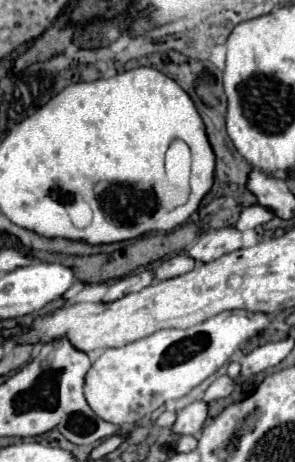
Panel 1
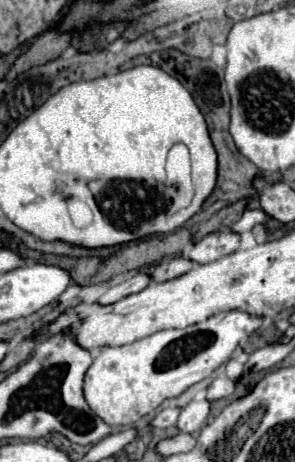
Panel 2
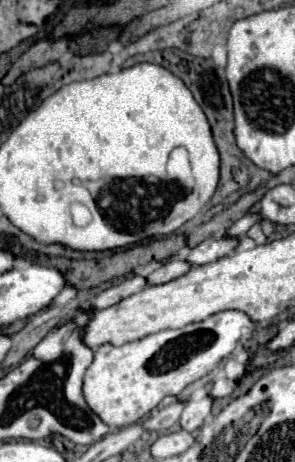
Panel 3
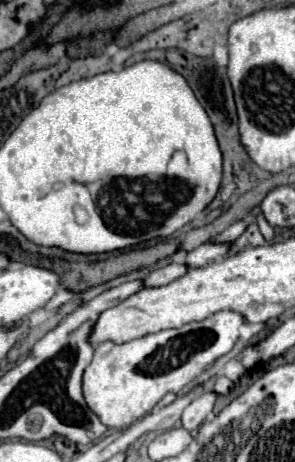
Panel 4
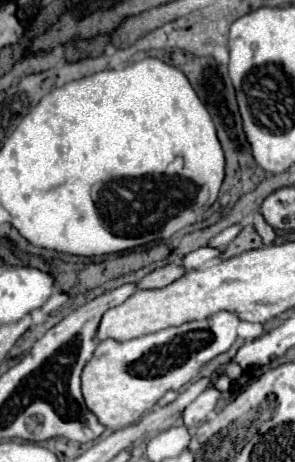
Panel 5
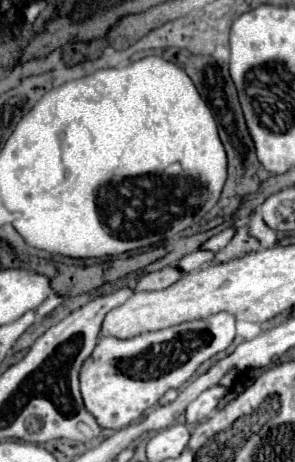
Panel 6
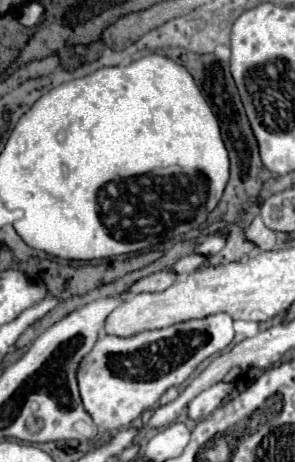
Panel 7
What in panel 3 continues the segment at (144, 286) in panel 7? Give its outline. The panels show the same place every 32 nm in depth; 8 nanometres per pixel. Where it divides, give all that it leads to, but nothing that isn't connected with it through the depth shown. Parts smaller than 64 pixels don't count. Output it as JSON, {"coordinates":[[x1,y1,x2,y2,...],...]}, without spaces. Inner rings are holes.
{"coordinates":[[168,260,148,276,148,282,150,284,166,284,166,282,186,274,190,268,192,268,192,264,186,260]]}

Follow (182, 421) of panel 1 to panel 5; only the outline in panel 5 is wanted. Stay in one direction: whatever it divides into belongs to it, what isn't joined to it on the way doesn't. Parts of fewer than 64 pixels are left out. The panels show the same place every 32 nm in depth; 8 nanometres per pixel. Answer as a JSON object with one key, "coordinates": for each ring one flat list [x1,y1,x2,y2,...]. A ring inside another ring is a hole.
{"coordinates":[[216,388,204,390,204,392,184,410,184,414,182,414,184,426,186,426,186,428,196,428,198,424,202,424,202,422,208,418,208,414,214,410,218,398,220,398,220,392,218,392]]}

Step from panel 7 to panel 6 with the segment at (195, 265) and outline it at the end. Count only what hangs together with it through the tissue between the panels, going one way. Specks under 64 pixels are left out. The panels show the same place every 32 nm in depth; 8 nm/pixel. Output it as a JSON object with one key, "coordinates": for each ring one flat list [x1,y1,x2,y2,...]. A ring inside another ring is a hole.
{"coordinates":[[196,250,196,252,188,254,188,256,184,256,180,260,178,268,182,268,184,272,190,272,190,270,198,270,198,268,210,264,212,260,214,260,214,252,210,252,210,250]]}

